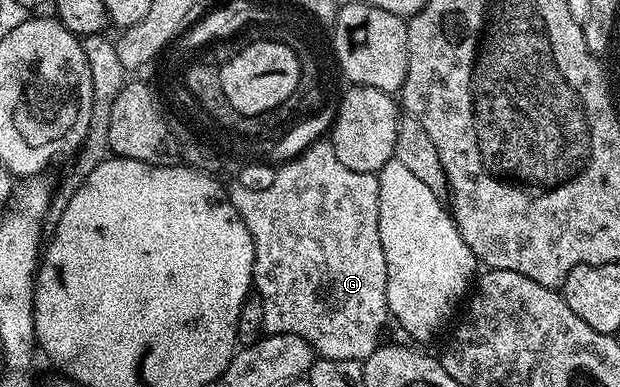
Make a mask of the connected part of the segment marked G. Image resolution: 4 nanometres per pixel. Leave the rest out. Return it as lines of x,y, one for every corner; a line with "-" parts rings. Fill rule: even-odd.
320,138
309,148
303,150
292,160
284,161
277,168
275,182
267,186
267,190
247,190
240,186
230,187
227,192
229,202
235,206
237,216
245,223
253,245
253,288
261,297
263,318
262,329
269,334
295,334
303,338
313,347
314,353
323,360
360,360
364,361
382,343
381,331
385,328
385,320
390,319
387,306
387,262
383,254
383,242
379,242
379,182
372,172
350,170
339,162
333,149
333,141

